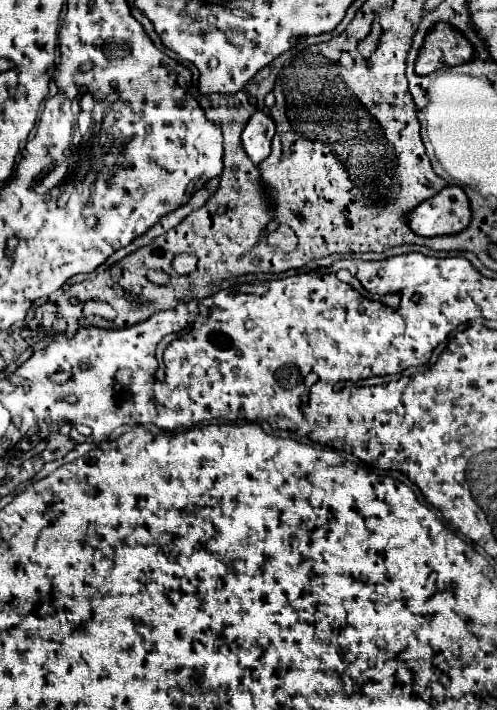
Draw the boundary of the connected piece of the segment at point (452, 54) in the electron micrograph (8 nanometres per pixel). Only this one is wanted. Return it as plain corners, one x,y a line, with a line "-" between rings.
437,23
425,37
425,45
415,63
415,73
429,75
431,71
441,69
441,63
449,67
463,65
471,61
473,53
473,45
463,37
463,33
457,33
449,23

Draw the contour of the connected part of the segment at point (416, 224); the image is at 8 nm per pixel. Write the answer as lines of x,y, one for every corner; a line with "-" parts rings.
449,185
435,197
423,201
409,215
409,227
417,235
451,235
471,223
471,205
459,185

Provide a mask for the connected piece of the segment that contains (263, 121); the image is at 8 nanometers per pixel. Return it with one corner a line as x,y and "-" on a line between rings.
257,111
245,125
241,135
241,145
255,165
259,165
271,153
273,133
275,133
273,119
261,111

